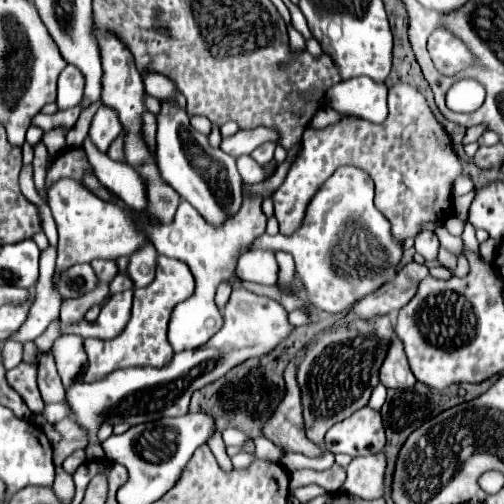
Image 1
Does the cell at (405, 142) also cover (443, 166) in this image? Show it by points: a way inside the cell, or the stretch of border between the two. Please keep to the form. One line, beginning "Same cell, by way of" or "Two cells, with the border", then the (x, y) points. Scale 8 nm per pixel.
Same cell, by way of (425, 149)

